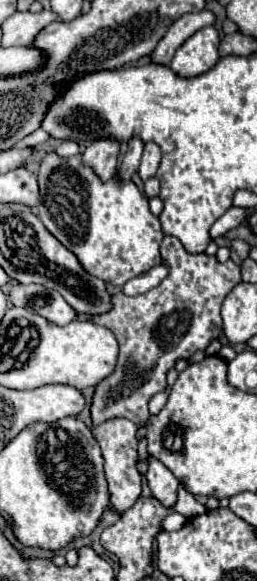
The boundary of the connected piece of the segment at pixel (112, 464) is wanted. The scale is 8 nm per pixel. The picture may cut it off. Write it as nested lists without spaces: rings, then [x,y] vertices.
[[[113,419],[113,421],[107,421],[99,427],[93,427],[91,431],[93,431],[93,435],[95,435],[95,439],[103,451],[103,457],[105,457],[105,475],[109,481],[111,507],[115,507],[117,511],[123,513],[139,499],[139,493],[141,493],[141,473],[137,473],[137,467],[135,467],[135,461],[137,461],[137,439],[135,439],[137,425],[127,421],[127,419]]]

